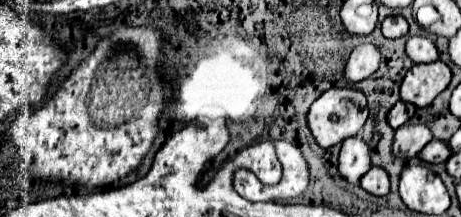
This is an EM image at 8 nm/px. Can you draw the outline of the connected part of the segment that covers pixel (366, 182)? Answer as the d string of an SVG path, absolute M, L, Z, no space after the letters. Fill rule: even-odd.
M371 167L363 177L361 177L361 183L359 183L367 193L371 195L377 195L377 197L383 197L389 193L389 175L379 169L379 167Z

